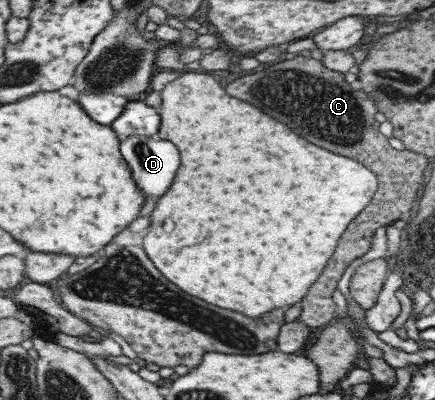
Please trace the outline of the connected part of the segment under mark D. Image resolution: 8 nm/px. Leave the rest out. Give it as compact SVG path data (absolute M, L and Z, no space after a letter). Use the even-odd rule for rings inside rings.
M130 135L119 139L122 159L144 195L162 195L178 169L178 149L152 136Z

